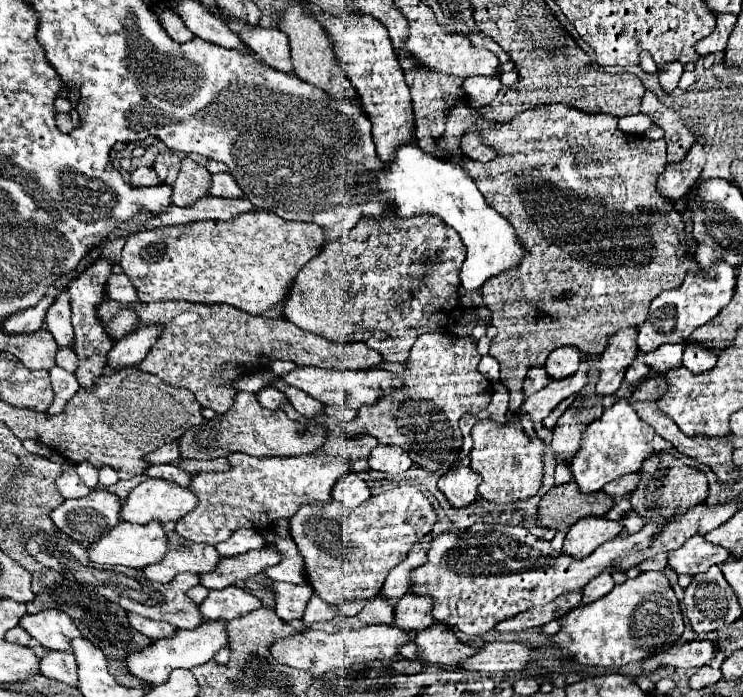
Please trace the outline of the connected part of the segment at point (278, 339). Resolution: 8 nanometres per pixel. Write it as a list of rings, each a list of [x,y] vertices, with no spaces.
[[[104,299],[98,309],[100,321],[106,325],[122,307],[134,307],[138,311],[138,327],[154,323],[162,325],[158,343],[150,349],[138,368],[146,373],[154,373],[172,385],[192,391],[202,407],[214,409],[216,413],[226,413],[232,407],[236,395],[232,381],[236,377],[248,375],[252,371],[268,371],[270,363],[276,359],[324,369],[372,369],[384,361],[380,351],[370,349],[366,343],[334,343],[296,327],[288,319],[264,319],[230,305],[198,305],[186,301],[124,305]]]

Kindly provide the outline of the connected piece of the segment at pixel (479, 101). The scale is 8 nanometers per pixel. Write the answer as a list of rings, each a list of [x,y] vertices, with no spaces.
[[[468,77],[464,81],[464,91],[468,97],[470,107],[482,109],[492,103],[496,93],[500,91],[502,83],[498,77]]]

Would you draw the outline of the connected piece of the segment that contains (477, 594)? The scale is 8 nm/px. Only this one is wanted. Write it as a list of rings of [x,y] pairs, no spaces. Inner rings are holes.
[[[664,519],[650,521],[634,535],[604,543],[586,559],[554,553],[550,549],[550,541],[530,535],[524,527],[474,523],[472,527],[464,529],[464,533],[444,533],[432,539],[426,551],[426,563],[410,573],[408,593],[432,597],[432,615],[438,623],[456,625],[466,635],[482,635],[496,623],[532,607],[546,605],[566,591],[580,591],[602,571],[612,573],[614,561],[630,553],[646,551],[652,543],[652,537],[660,533],[664,523]]]

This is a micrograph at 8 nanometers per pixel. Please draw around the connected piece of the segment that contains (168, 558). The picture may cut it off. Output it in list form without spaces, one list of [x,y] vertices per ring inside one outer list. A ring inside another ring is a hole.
[[[164,527],[168,535],[168,551],[164,559],[156,565],[144,567],[142,573],[146,579],[156,581],[156,583],[168,583],[172,581],[178,573],[210,573],[220,561],[220,555],[214,547],[206,547],[204,543],[192,543],[184,537],[180,537],[174,529]]]

